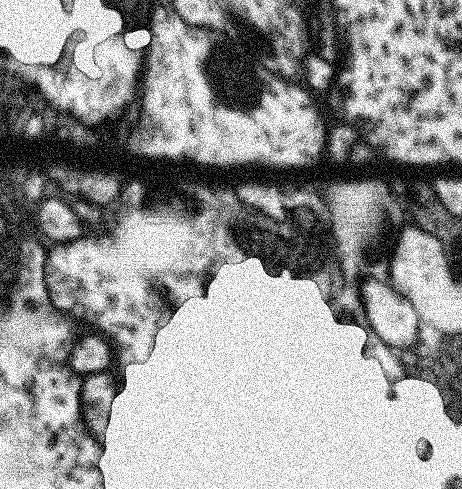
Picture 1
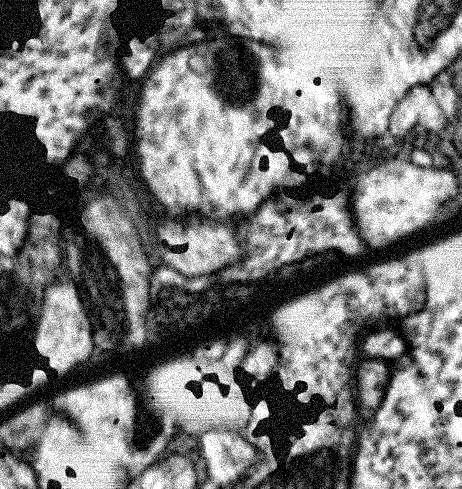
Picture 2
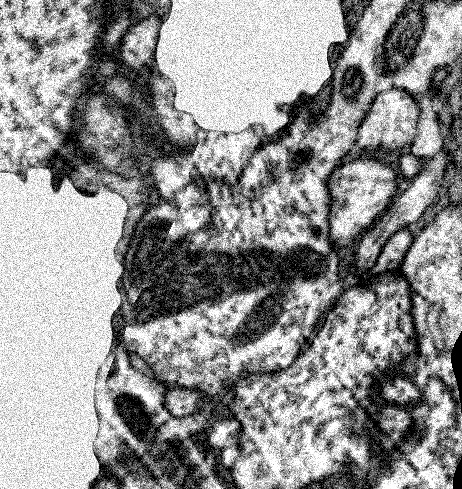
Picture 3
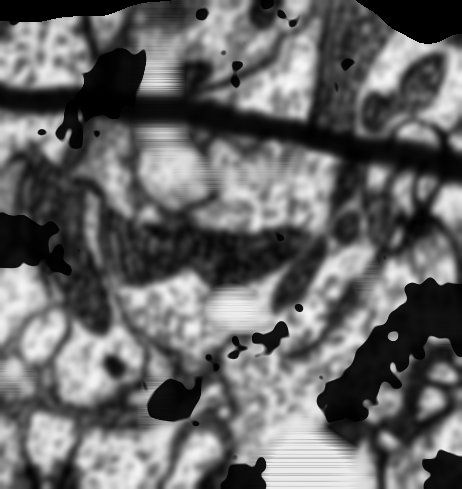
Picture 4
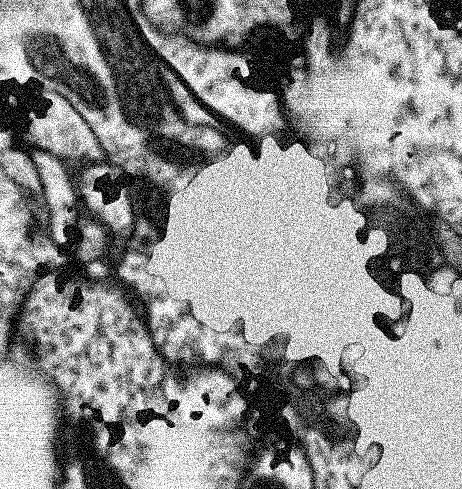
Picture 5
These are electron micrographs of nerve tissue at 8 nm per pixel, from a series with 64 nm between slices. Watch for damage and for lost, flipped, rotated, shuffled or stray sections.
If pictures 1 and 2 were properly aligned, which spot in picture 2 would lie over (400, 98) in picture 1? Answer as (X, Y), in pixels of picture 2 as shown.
(53, 96)

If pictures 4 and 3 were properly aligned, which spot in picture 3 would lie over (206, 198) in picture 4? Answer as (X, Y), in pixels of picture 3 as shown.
(200, 224)

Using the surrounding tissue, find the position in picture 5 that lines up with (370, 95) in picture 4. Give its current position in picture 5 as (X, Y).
(96, 67)

